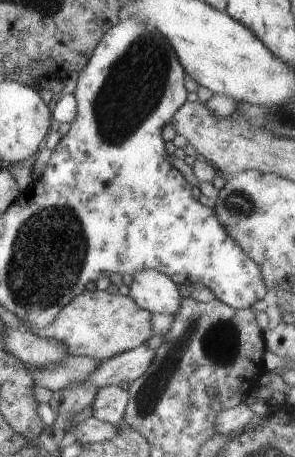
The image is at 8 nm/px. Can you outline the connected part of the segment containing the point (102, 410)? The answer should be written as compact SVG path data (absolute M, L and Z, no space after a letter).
M107 386L97 390L91 405L92 416L102 422L119 424L124 419L124 411L128 404L129 392L121 386Z

